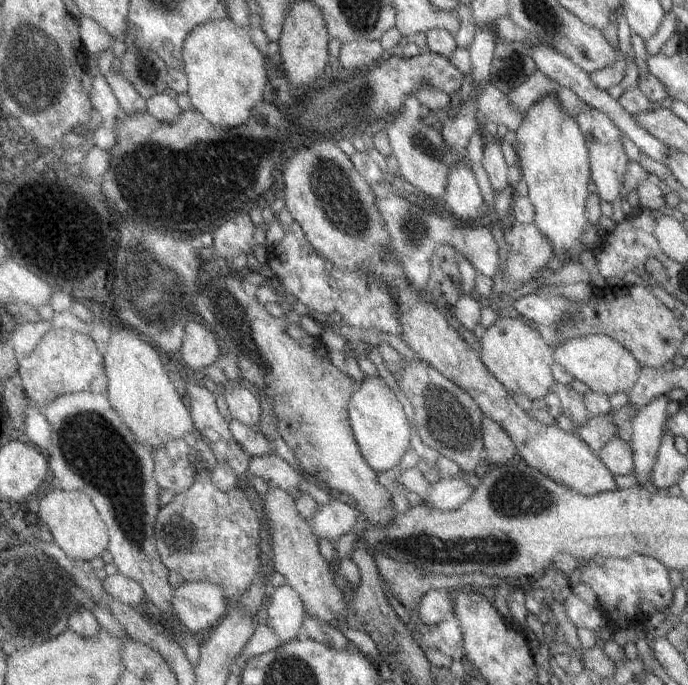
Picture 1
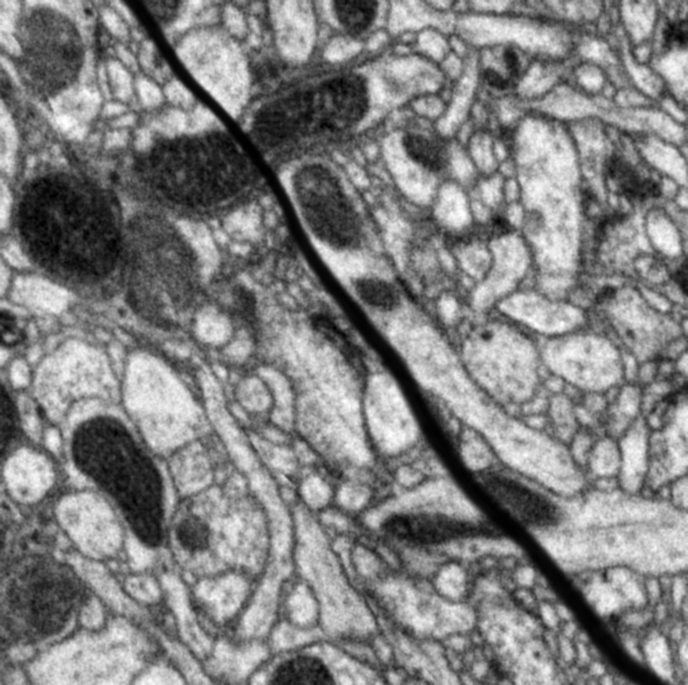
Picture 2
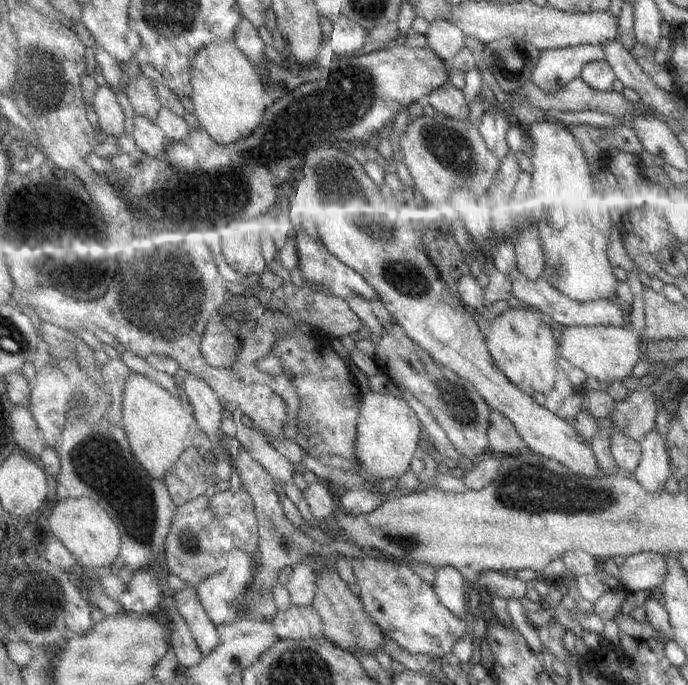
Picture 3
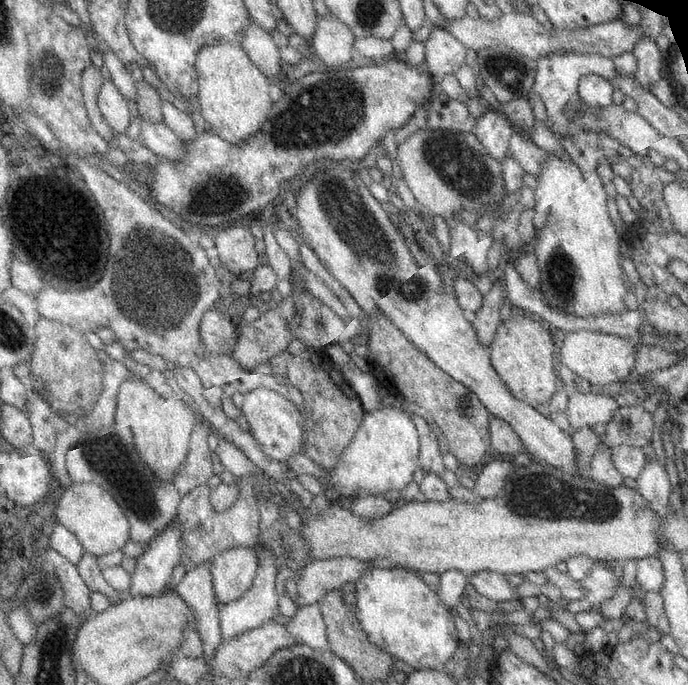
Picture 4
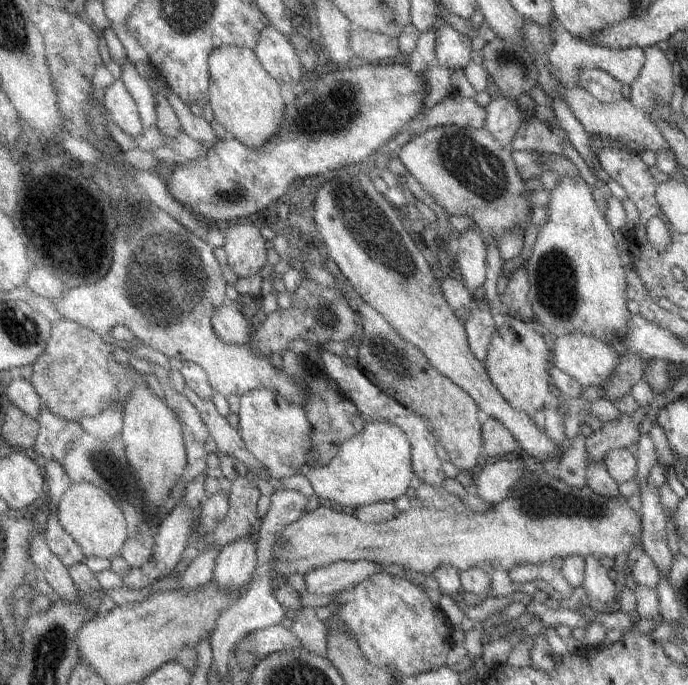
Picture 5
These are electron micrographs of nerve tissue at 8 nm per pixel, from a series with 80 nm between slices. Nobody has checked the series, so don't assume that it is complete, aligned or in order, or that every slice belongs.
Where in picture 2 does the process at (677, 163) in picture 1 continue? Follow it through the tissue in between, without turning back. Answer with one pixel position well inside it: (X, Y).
(663, 158)

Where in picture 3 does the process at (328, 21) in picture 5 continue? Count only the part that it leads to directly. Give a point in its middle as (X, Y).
(342, 37)

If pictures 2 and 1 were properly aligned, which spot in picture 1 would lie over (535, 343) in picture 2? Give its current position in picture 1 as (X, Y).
(549, 342)

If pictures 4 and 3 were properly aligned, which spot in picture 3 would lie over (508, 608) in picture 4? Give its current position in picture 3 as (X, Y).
(507, 601)

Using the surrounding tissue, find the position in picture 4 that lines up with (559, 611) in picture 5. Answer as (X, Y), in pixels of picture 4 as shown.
(566, 608)

